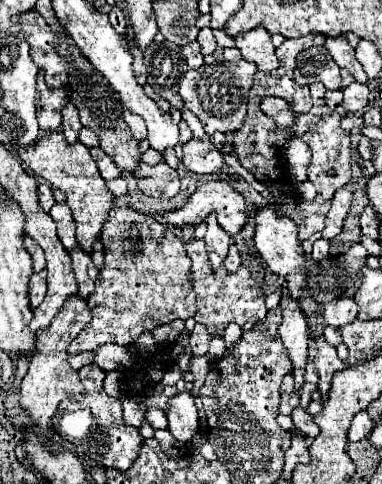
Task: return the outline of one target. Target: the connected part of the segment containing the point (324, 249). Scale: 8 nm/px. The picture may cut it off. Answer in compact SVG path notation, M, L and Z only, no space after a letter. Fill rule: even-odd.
M317 240L315 244L313 244L313 252L311 252L311 258L315 260L315 262L321 262L323 258L327 258L329 256L329 240Z

